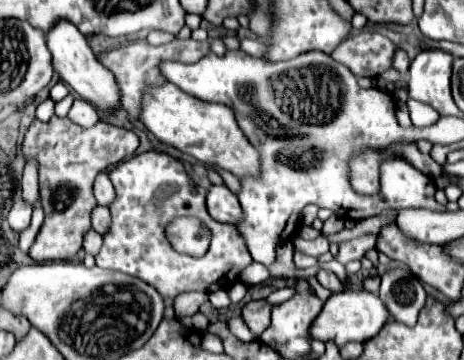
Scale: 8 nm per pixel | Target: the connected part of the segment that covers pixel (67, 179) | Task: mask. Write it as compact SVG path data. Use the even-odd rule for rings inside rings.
M51 117L51 121L33 121L25 141L25 157L39 161L39 189L45 209L45 223L29 249L29 257L37 263L71 259L83 243L83 233L91 227L89 215L97 205L93 197L93 181L97 173L131 157L139 147L139 137L133 131L99 121L95 127L79 127L69 117Z

